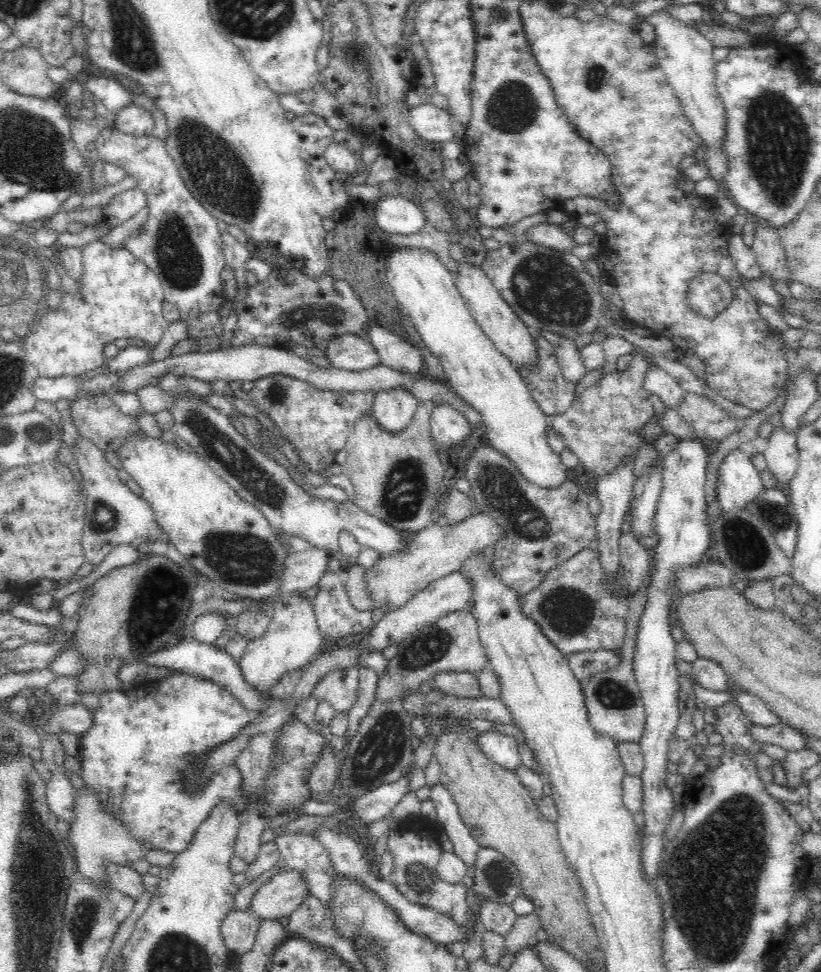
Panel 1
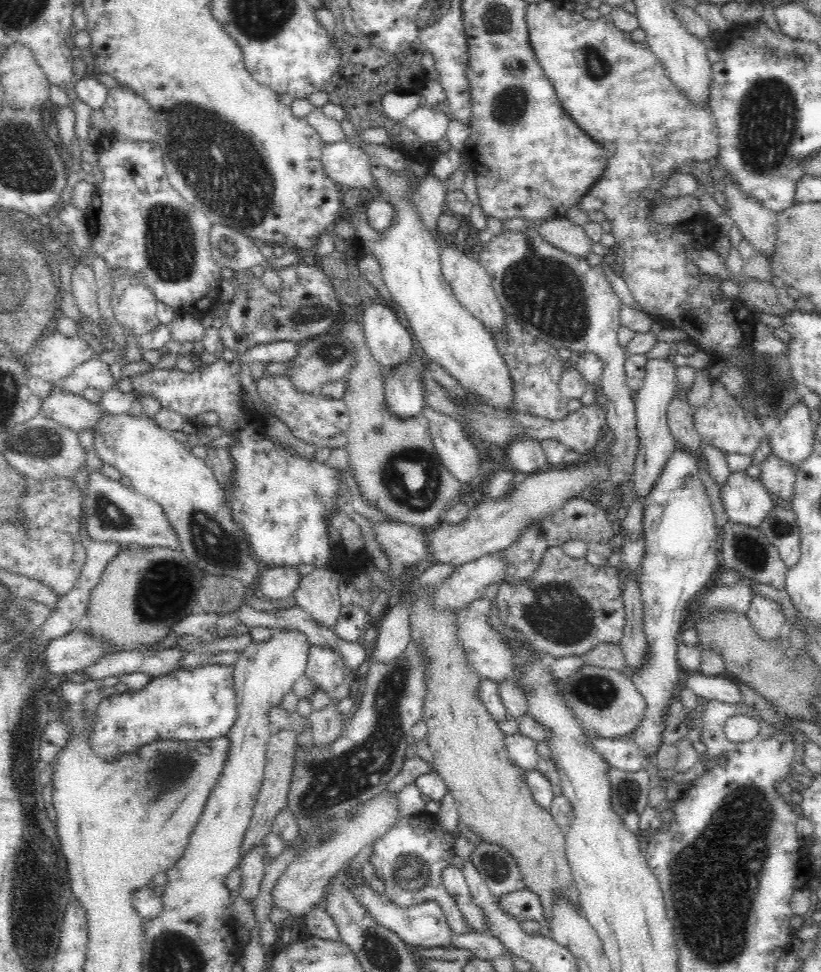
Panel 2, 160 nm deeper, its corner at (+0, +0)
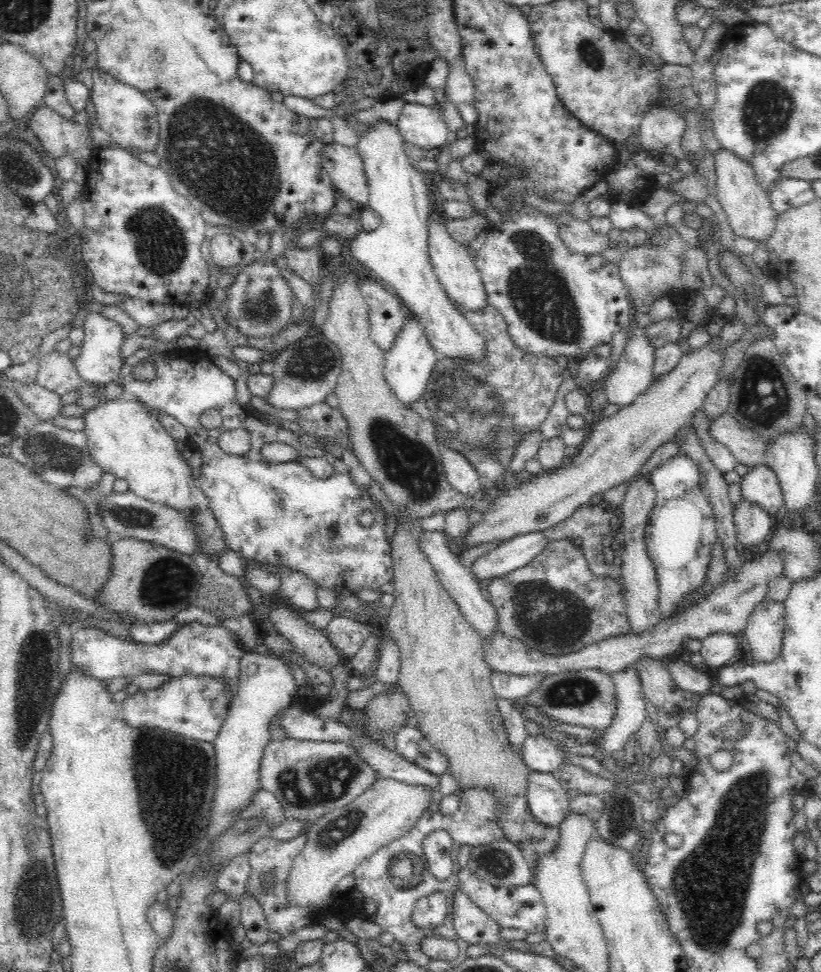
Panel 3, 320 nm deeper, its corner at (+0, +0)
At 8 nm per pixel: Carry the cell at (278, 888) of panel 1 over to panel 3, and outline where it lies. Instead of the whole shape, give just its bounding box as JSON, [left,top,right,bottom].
[288,779,436,906]

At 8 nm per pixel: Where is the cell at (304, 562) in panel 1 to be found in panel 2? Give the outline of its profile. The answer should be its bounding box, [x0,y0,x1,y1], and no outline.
[258,566,300,600]

